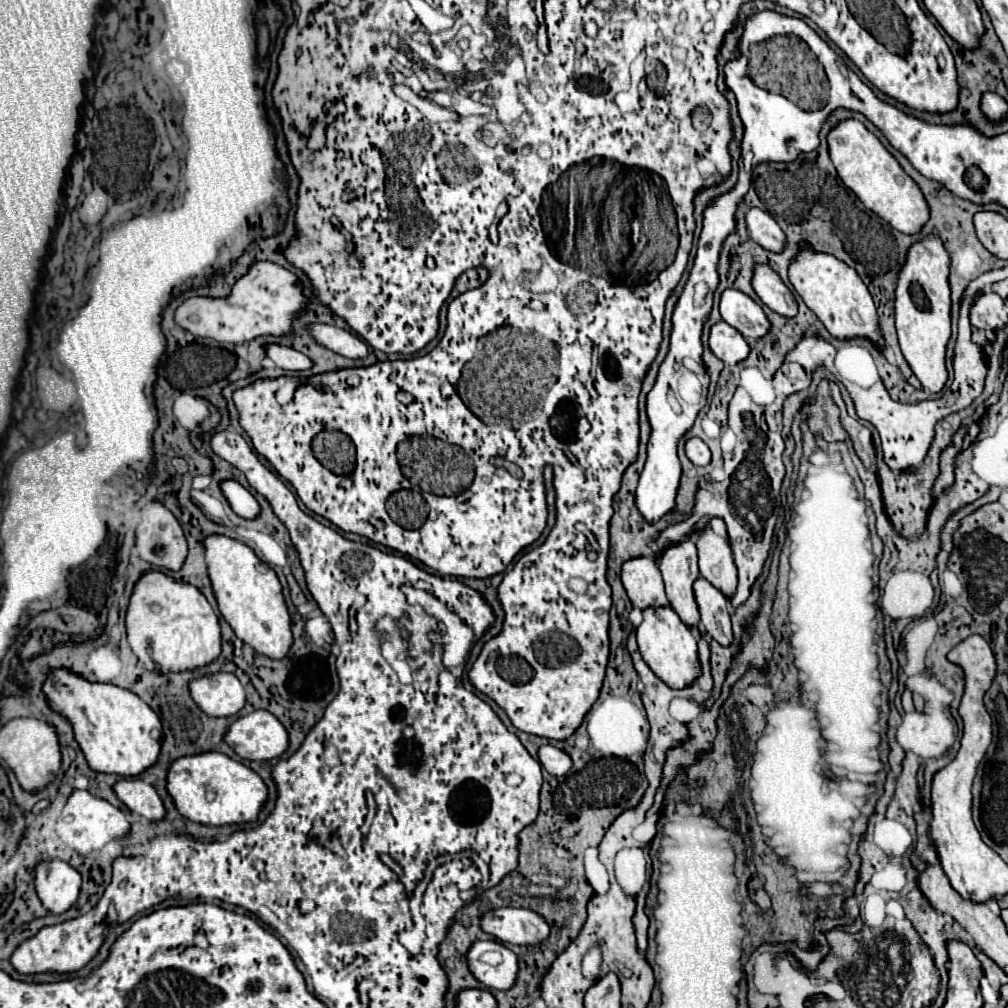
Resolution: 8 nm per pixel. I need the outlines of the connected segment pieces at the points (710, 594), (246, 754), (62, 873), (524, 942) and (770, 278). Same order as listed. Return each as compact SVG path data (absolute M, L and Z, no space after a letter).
M698 578L694 582L694 596L702 614L704 630L720 646L730 646L734 640L734 634L732 634L732 622L728 612L728 600L704 578Z
M256 710L230 726L226 742L240 758L262 762L278 758L288 750L288 732L274 714Z
M62 860L40 862L36 866L36 892L46 910L64 914L70 910L80 894L82 876Z
M498 908L482 918L482 930L514 946L536 946L550 936L548 922L528 908Z
M758 264L752 278L752 288L760 300L776 314L784 318L794 318L798 314L798 302L794 300L794 294L772 268Z

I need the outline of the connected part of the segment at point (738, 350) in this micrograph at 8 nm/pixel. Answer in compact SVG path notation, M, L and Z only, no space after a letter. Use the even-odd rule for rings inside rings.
M726 322L712 326L710 348L724 364L730 364L730 366L746 360L746 356L750 354L750 346L744 340L744 336Z

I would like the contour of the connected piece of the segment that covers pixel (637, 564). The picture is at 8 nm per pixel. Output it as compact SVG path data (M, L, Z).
M634 558L624 562L622 566L622 582L630 596L634 608L646 610L650 606L668 606L668 598L664 592L662 574L654 562L654 558Z

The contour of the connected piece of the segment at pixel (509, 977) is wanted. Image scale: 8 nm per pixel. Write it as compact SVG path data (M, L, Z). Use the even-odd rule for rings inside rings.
M474 942L468 952L470 972L492 990L510 990L518 978L518 956L500 942ZM486 952L498 952L500 962L488 964L482 960Z

